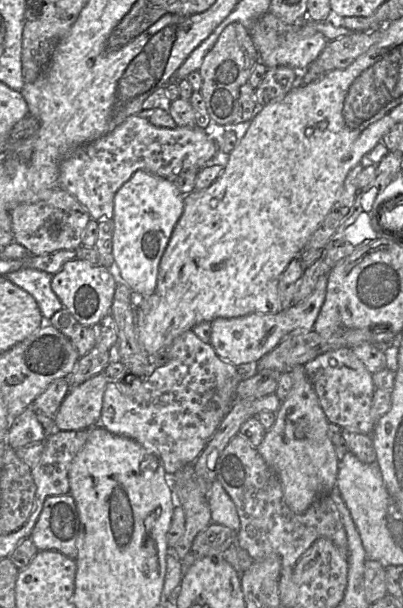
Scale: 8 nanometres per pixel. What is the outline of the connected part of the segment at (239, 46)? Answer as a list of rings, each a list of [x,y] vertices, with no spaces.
[[[238,22],[229,24],[205,55],[198,70],[202,78],[200,93],[210,116],[210,130],[212,130],[212,126],[217,128],[234,127],[235,120],[241,114],[240,87],[248,82],[257,62],[258,52],[250,31]]]

